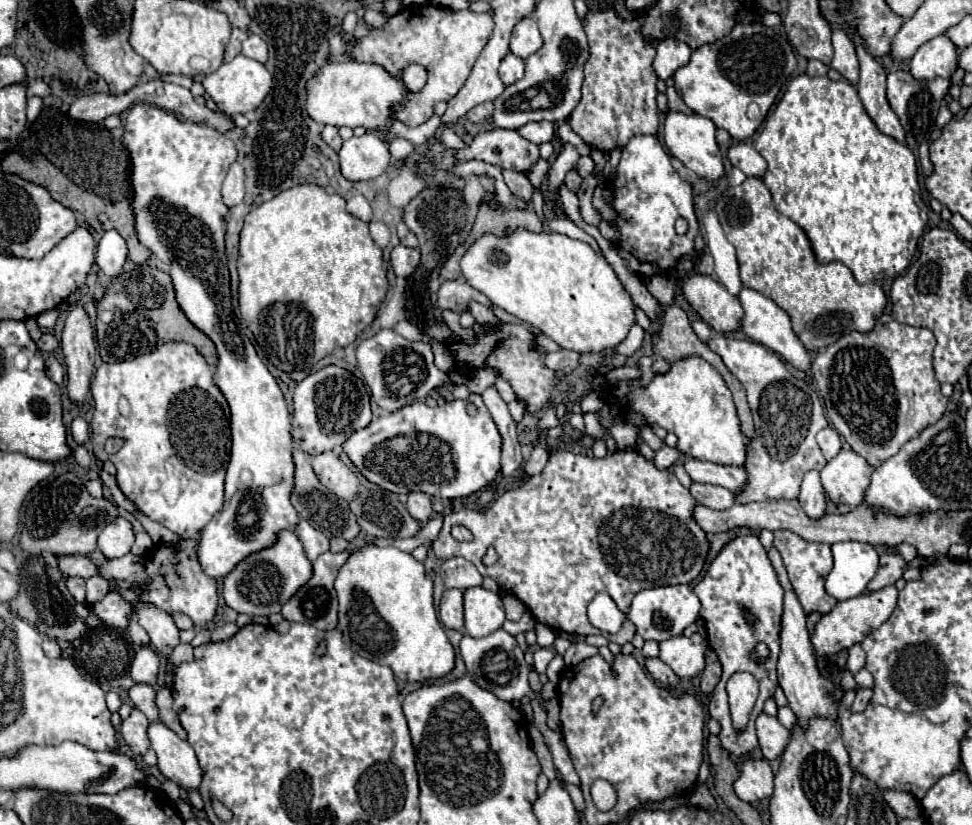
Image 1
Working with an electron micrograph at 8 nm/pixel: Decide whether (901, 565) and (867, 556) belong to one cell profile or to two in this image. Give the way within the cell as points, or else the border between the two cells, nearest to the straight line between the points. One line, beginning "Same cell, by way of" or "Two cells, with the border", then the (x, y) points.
Two cells, with the border (866, 592), (867, 585), (871, 582), (871, 579), (875, 577), (877, 571), (879, 570), (881, 551)

